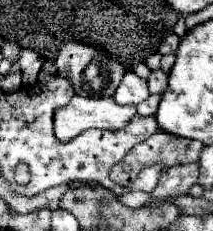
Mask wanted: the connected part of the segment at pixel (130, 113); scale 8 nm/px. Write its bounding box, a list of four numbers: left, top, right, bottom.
[55,95,137,143]

